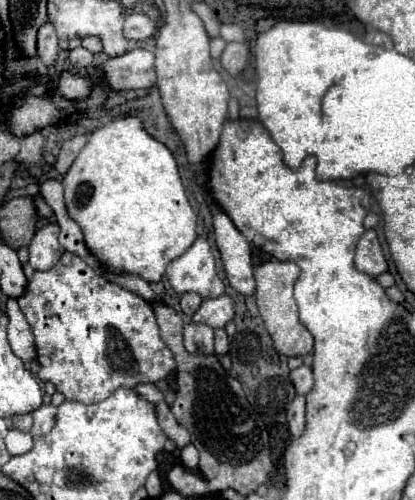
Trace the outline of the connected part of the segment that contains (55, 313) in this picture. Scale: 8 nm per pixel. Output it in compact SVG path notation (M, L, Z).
M64 252L56 266L46 272L34 272L26 292L18 298L18 306L24 312L36 340L40 362L38 378L42 382L52 382L66 400L94 404L108 398L120 386L136 388L144 382L156 384L176 368L172 352L164 346L160 338L152 306L138 294L96 274L76 254Z

